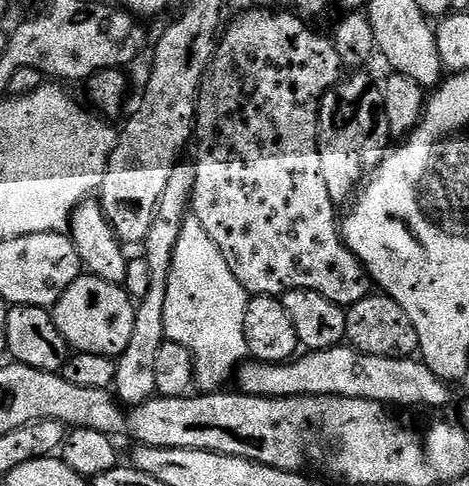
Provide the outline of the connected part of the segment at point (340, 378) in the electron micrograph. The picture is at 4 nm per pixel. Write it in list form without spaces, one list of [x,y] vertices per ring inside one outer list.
[[[349,344],[327,350],[311,350],[289,362],[247,360],[236,371],[237,389],[261,398],[363,398],[398,406],[446,406],[451,387],[439,380],[425,362],[408,358],[368,356]]]

